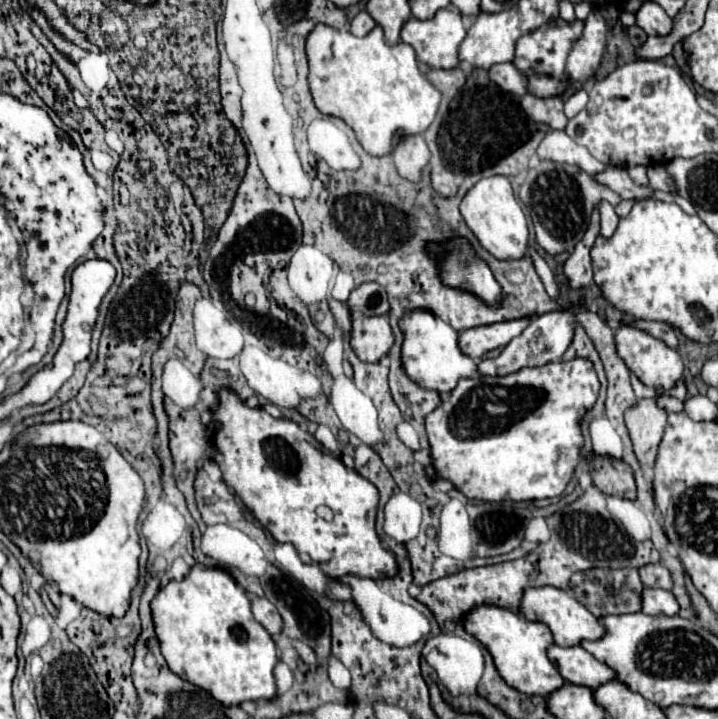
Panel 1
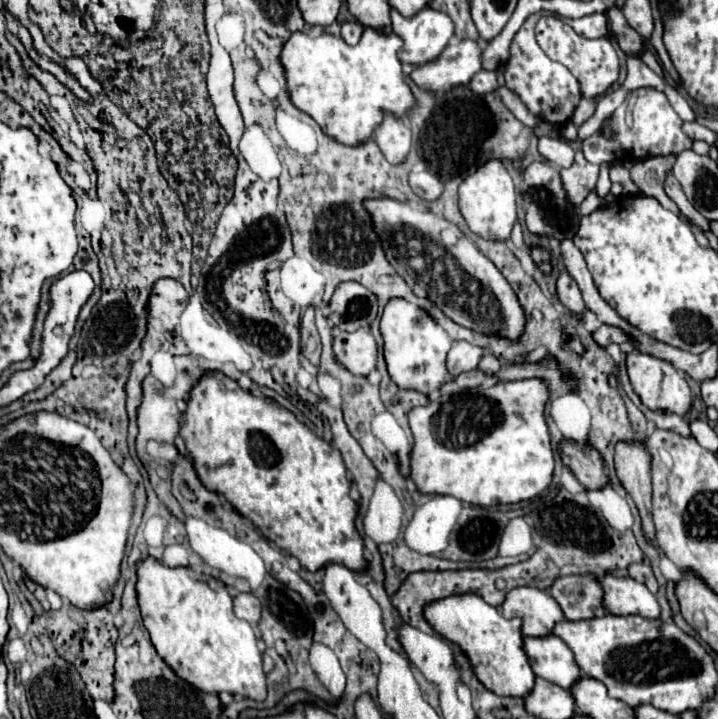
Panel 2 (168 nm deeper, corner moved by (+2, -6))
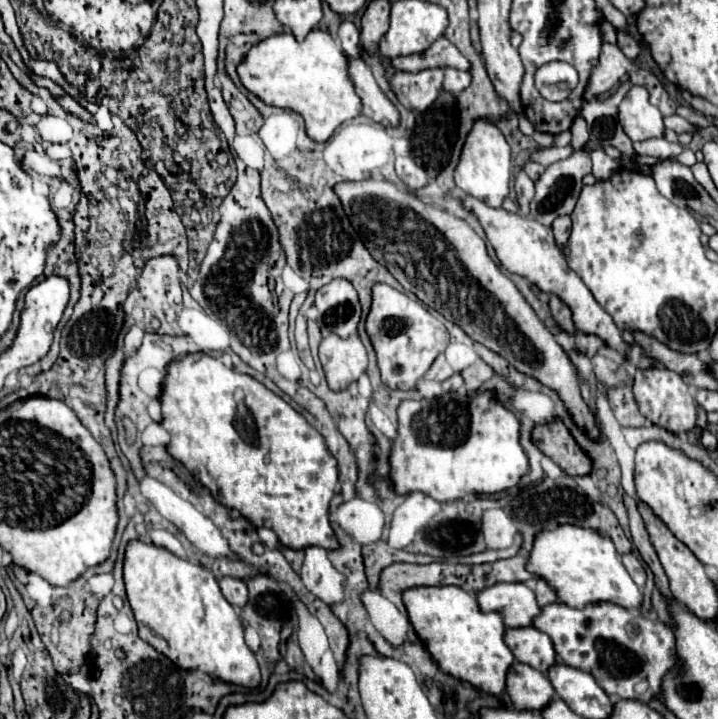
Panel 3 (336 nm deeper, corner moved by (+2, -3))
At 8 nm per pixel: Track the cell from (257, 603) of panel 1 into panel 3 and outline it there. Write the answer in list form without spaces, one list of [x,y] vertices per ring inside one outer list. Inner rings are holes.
[[[225,577],[221,583],[221,591],[225,595],[225,599],[237,607],[237,609],[243,609],[247,605],[247,599],[249,599],[249,589],[245,585],[245,581],[239,581],[239,579],[233,579],[233,577]]]

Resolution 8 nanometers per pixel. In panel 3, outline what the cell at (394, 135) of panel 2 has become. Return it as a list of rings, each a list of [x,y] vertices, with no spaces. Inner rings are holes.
[[[349,57],[349,75],[353,77],[357,95],[363,101],[363,115],[373,119],[375,123],[381,123],[385,127],[397,127],[401,117],[397,107],[385,97],[385,93],[379,89],[371,67],[363,59]]]

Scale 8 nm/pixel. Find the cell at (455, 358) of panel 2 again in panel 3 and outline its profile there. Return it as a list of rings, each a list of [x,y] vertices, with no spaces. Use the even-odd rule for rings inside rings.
[[[439,355],[439,357],[435,359],[435,363],[431,365],[431,369],[429,369],[429,373],[427,373],[425,377],[427,377],[427,379],[435,379],[435,381],[445,381],[445,379],[449,379],[451,375],[453,375],[451,365],[447,363],[445,355]]]

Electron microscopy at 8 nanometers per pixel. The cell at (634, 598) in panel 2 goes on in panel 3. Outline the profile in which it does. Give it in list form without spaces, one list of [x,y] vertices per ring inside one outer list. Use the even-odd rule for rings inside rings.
[[[559,525],[553,531],[539,533],[537,541],[533,545],[533,551],[531,551],[529,571],[543,577],[557,591],[561,603],[567,603],[577,609],[583,609],[589,603],[615,603],[629,611],[637,611],[643,603],[641,589],[629,577],[627,569],[621,563],[621,555],[615,551],[609,537],[601,537],[599,533],[593,533],[591,529],[577,529],[575,525]]]

